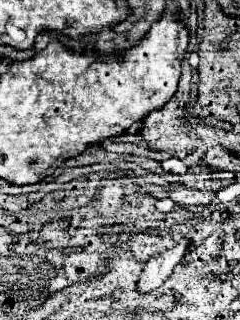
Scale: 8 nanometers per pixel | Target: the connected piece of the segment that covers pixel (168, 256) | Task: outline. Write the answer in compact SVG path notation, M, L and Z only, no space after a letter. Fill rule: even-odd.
M181 238L175 242L173 248L167 248L163 252L151 256L143 266L143 274L139 278L139 290L149 292L149 290L161 286L165 282L165 278L169 278L169 274L173 272L175 264L183 258L187 246L189 246L189 238Z

